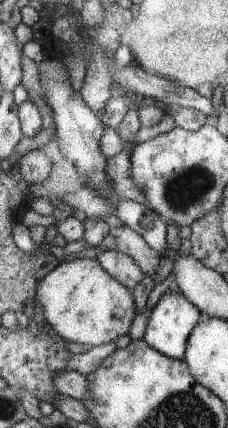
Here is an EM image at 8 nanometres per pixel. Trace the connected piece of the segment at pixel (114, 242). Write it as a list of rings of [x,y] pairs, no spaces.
[[[124,224],[119,227],[110,227],[109,233],[105,235],[105,239],[99,243],[99,246],[95,247],[95,249],[97,248],[100,252],[105,250],[119,251],[135,259],[145,275],[155,275],[157,267],[161,263],[159,253],[153,251],[141,235]]]

